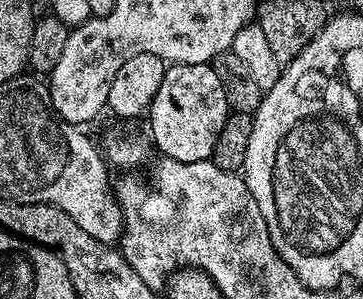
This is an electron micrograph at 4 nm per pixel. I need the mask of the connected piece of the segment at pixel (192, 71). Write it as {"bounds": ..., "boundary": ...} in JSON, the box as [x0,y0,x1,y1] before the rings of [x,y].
{"bounds":[149,64,228,162],"boundary":[[[171,64],[165,72],[165,80],[161,80],[161,88],[157,88],[157,96],[153,96],[149,111],[151,138],[164,158],[205,162],[210,159],[213,144],[217,144],[217,132],[221,132],[228,113],[225,88],[221,88],[214,65]]]}

